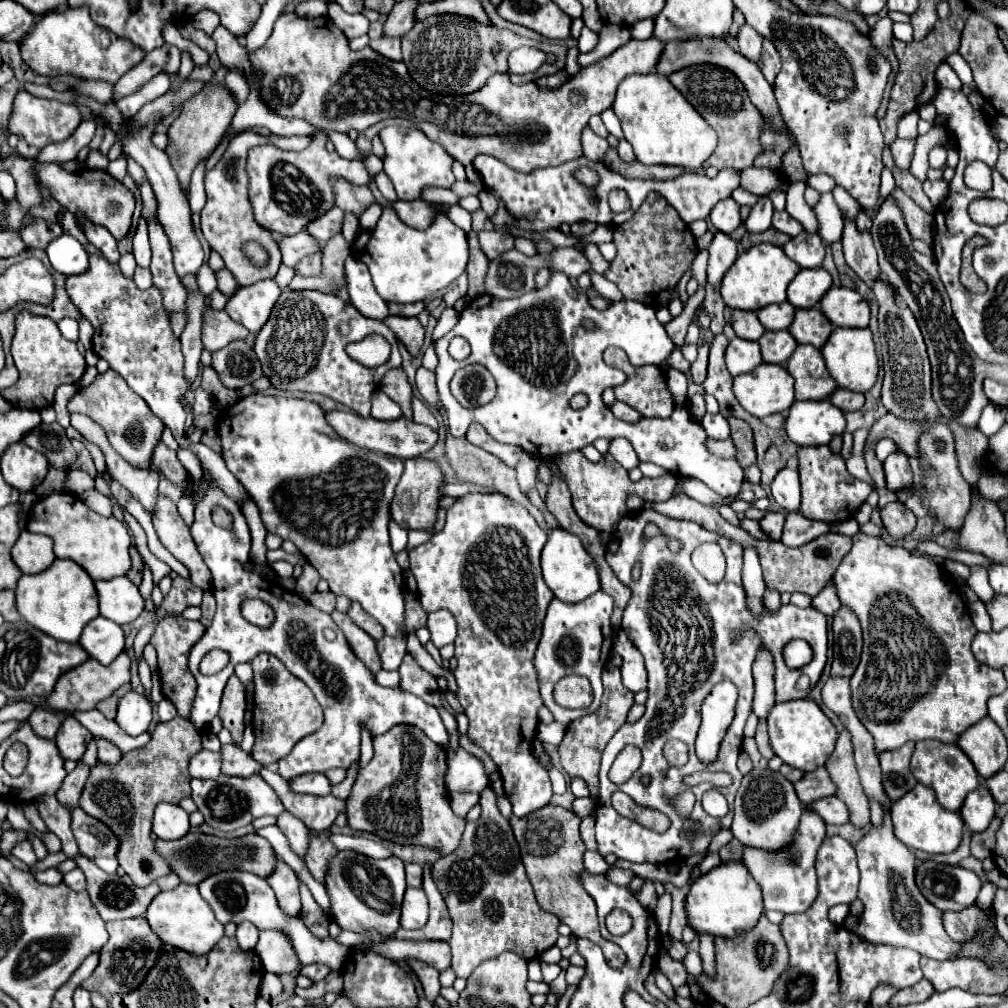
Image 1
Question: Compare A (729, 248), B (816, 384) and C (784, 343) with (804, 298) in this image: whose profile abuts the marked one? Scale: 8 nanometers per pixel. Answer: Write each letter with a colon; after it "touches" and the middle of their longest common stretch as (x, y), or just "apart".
A: apart
B: apart
C: apart

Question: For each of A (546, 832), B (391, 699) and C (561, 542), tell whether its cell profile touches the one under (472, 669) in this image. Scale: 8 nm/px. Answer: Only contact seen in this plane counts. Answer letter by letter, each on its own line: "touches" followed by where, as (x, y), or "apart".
A: touches (530, 813)
B: apart
C: touches (541, 569)

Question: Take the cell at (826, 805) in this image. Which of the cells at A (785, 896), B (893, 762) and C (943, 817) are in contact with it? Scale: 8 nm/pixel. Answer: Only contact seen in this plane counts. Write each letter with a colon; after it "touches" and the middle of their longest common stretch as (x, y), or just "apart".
A: touches (818, 813)
B: apart
C: apart

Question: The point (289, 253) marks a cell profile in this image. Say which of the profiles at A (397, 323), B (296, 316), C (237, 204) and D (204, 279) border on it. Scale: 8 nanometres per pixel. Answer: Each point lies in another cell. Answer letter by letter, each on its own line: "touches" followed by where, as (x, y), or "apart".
A: apart
B: apart
C: touches (280, 251)
D: apart

